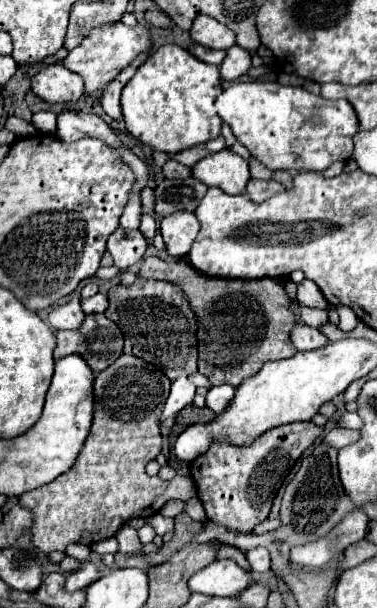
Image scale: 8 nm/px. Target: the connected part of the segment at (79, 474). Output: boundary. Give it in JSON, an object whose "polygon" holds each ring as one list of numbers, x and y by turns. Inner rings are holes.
{"polygon":[[119,356,109,368,97,374,93,390,95,390,95,404,93,404,93,424,91,432,83,444,81,454,77,456,73,468,61,476,57,476,53,482,49,482,43,488,29,490,19,496,19,504,27,506,27,510,33,514,33,524,27,530,31,536,33,548,37,548,43,554,49,554,53,550,65,550,69,544,95,544,99,540,111,538,117,534,117,530,129,522,131,518,151,518,155,516,165,502,169,500,189,500,195,496,195,484,191,477,176,475,173,479,163,481,157,476,145,474,145,464,161,452,161,420,159,414,163,412,163,404,169,396,171,382,169,378,157,370,155,366,147,364,141,358,135,356]]}

